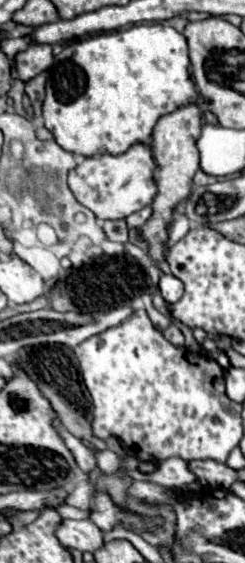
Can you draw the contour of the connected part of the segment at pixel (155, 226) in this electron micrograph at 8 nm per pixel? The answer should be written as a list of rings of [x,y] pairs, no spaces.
[[[190,103],[186,107],[178,107],[176,111],[172,111],[170,115],[162,115],[162,119],[158,119],[154,131],[152,131],[152,151],[154,151],[154,159],[158,163],[158,173],[156,173],[156,183],[158,183],[158,195],[152,203],[154,215],[146,221],[146,225],[140,229],[144,239],[150,243],[150,259],[154,261],[164,261],[166,259],[166,251],[164,251],[164,243],[168,241],[168,223],[172,221],[172,211],[180,201],[186,201],[190,197],[190,185],[192,185],[192,177],[198,171],[198,149],[196,149],[196,139],[200,135],[200,119],[202,119],[202,109],[198,107],[198,103]]]

